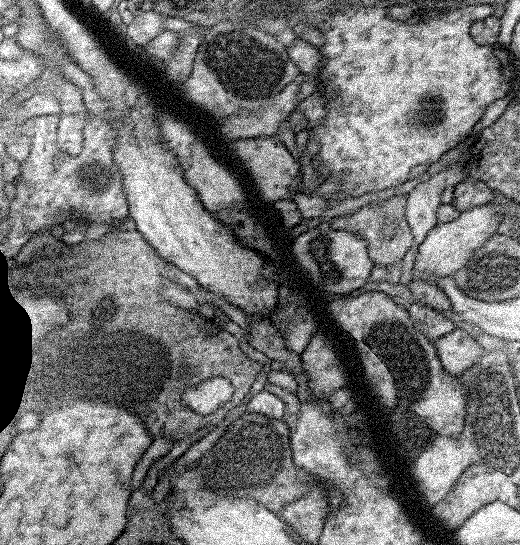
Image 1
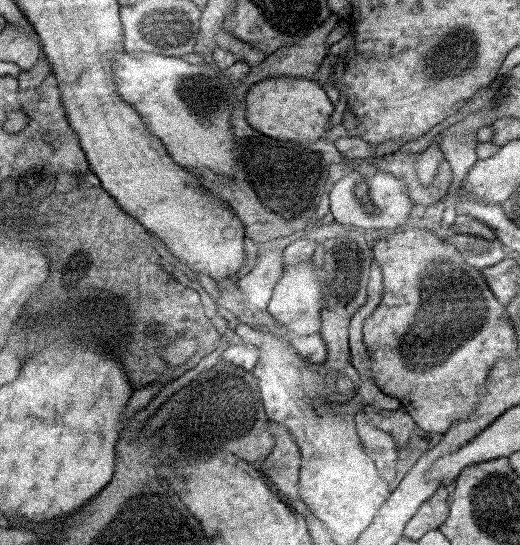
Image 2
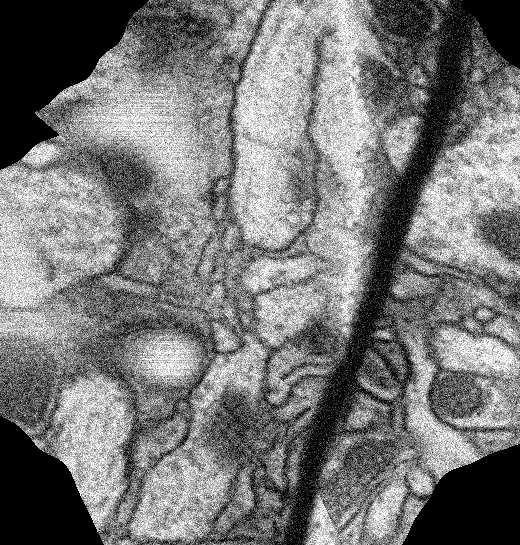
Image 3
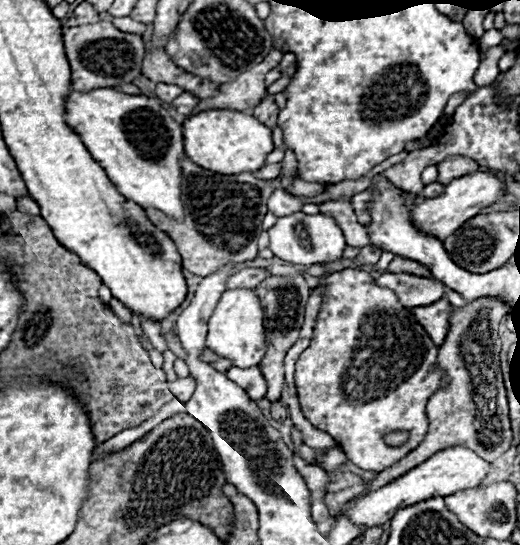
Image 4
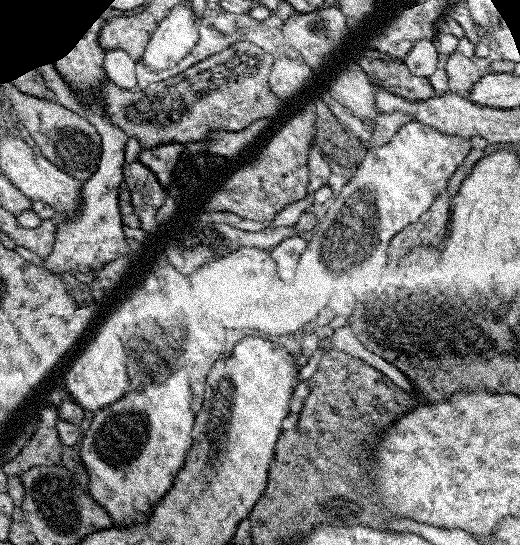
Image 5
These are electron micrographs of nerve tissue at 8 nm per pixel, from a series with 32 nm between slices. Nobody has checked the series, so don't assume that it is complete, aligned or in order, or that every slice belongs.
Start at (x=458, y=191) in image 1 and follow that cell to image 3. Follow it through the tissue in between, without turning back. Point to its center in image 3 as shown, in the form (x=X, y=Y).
(x=507, y=329)

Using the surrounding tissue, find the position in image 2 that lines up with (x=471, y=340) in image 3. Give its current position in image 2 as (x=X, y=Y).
(x=499, y=160)

